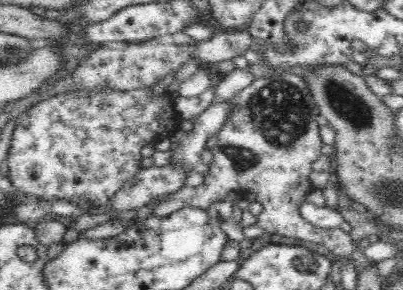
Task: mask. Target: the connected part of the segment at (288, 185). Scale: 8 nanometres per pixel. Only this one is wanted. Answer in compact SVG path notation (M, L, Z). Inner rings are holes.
M283 72L281 75L267 75L255 79L249 86L235 94L230 99L232 102L232 114L217 134L216 146L211 150L213 161L210 165L209 176L205 177L202 186L183 186L177 192L168 193L168 197L157 202L154 208L153 217L163 217L181 210L183 206L198 206L201 210L207 208L219 200L225 200L231 190L254 194L257 200L263 205L263 212L257 216L258 225L271 234L290 236L300 241L319 243L322 250L331 253L335 259L343 259L345 264L352 264L352 254L355 249L355 242L349 233L337 228L319 228L307 222L301 216L300 206L307 202L307 195L314 192L315 188L309 179L312 173L313 162L322 156L321 148L324 143L319 135L319 122L321 116L319 108L313 100L307 81L302 76Z

